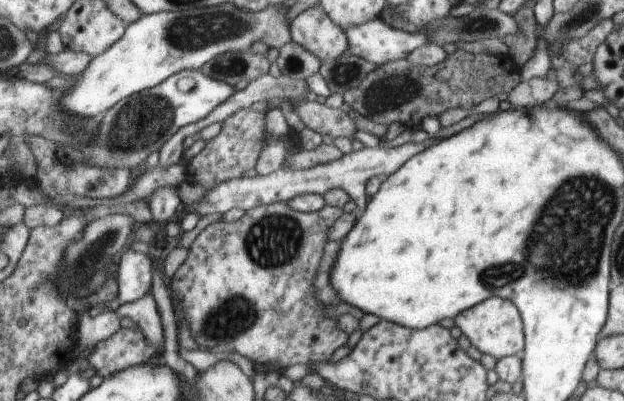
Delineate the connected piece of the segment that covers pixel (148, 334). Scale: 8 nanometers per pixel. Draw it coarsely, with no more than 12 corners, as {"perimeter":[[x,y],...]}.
{"perimeter":[[150,291],[120,305],[120,318],[133,320],[148,343],[164,343],[160,317]]}

